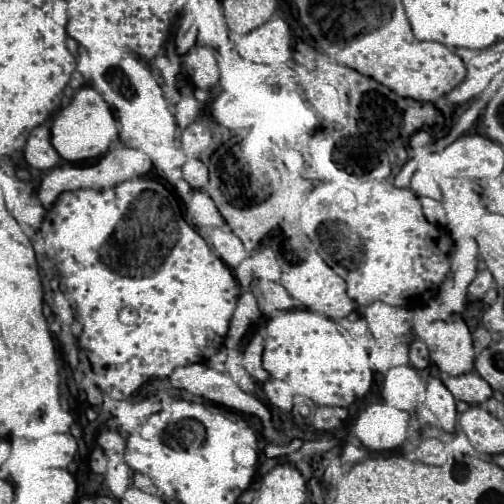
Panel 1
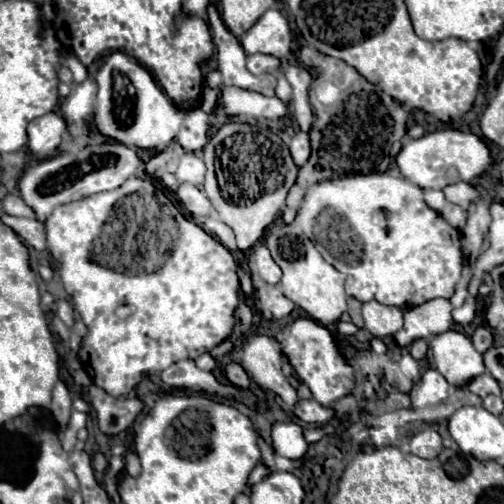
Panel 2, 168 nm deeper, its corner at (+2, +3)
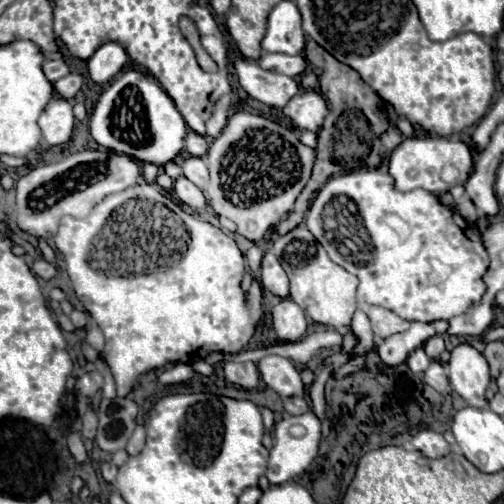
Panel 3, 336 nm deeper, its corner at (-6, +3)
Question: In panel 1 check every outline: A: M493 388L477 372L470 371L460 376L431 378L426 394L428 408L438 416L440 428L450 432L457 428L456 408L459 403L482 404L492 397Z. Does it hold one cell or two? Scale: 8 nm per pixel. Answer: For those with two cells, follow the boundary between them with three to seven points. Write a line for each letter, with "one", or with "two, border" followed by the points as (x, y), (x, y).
A: two, border (442, 380), (443, 385), (458, 403)

